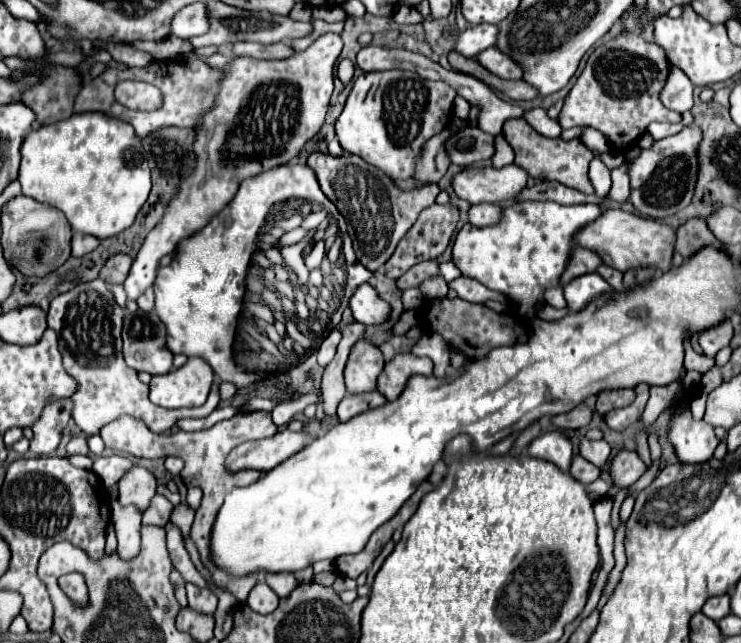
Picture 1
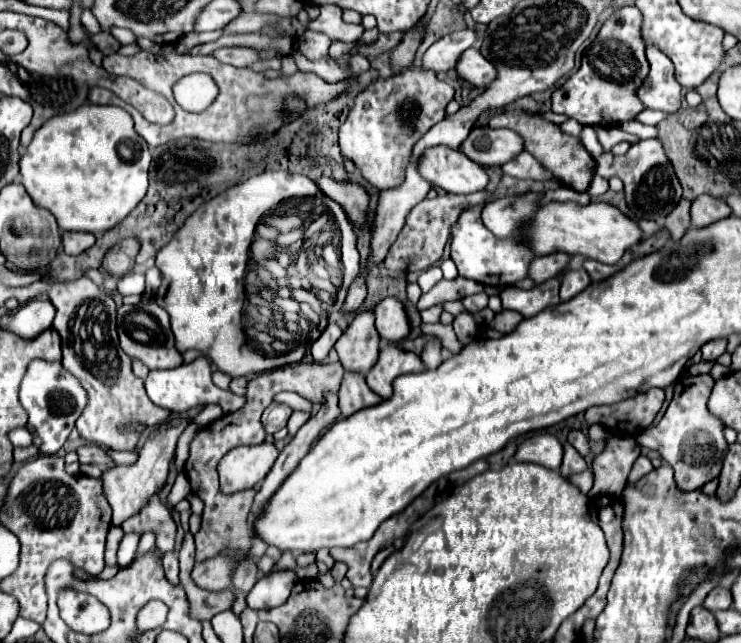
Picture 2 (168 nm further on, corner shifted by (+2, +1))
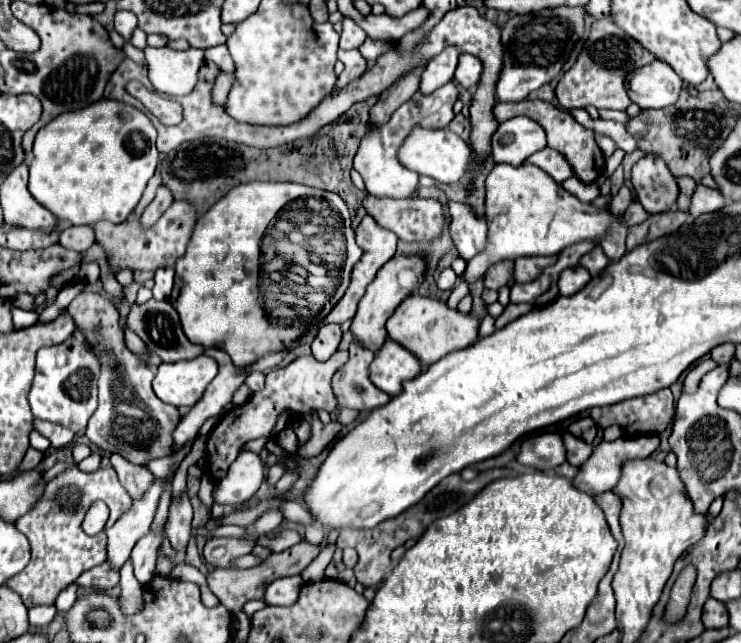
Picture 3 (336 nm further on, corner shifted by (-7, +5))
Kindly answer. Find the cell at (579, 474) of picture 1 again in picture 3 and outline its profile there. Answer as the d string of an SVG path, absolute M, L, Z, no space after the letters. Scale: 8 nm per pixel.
M565 432L563 434L563 442L567 448L567 462L573 466L581 466L593 452L593 446L587 442L581 442L581 438Z

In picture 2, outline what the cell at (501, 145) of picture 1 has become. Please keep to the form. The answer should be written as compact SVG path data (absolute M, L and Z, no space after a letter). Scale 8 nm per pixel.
M524 152L524 154L520 154L520 158L516 156L514 160L510 160L510 162L506 162L504 166L502 166L502 172L504 174L508 174L508 176L514 176L514 178L532 178L532 180L542 180L542 182L546 182L546 180L554 180L554 182L560 182L558 178L554 178L552 174L550 174L550 170L546 170L530 152Z

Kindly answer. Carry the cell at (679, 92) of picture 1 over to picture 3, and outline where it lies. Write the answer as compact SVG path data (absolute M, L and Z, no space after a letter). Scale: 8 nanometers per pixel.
M661 60L643 66L629 74L629 98L641 108L665 108L679 100L683 80L677 72Z

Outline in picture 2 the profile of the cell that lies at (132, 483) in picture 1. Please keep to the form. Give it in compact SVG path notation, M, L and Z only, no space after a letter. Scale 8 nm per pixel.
M152 496L148 501L148 506L144 507L136 516L128 518L122 524L122 530L144 534L144 532L154 532L156 534L156 546L166 552L174 550L174 536L176 536L176 524L172 520L170 510L166 508L164 502L160 502L159 497Z

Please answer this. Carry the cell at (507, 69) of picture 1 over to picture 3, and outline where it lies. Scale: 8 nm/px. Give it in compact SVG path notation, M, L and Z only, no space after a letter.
M461 54L459 56L459 64L455 70L455 80L463 86L463 88L471 88L477 86L481 80L481 72L483 72L483 62L473 56L473 54Z

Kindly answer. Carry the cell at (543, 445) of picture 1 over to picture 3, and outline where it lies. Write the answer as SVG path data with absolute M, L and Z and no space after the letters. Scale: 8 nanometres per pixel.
M543 432L537 436L529 436L521 442L521 452L517 456L517 462L537 470L555 470L567 460L565 456L567 450L563 446L561 434Z

